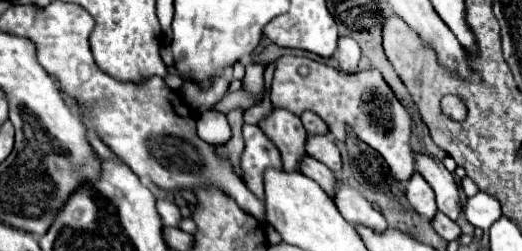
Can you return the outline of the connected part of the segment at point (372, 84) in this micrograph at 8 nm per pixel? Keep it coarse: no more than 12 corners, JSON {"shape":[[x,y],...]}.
{"shape":[[275,61],[275,109],[349,125],[395,179],[413,175],[411,113],[377,69]]}

